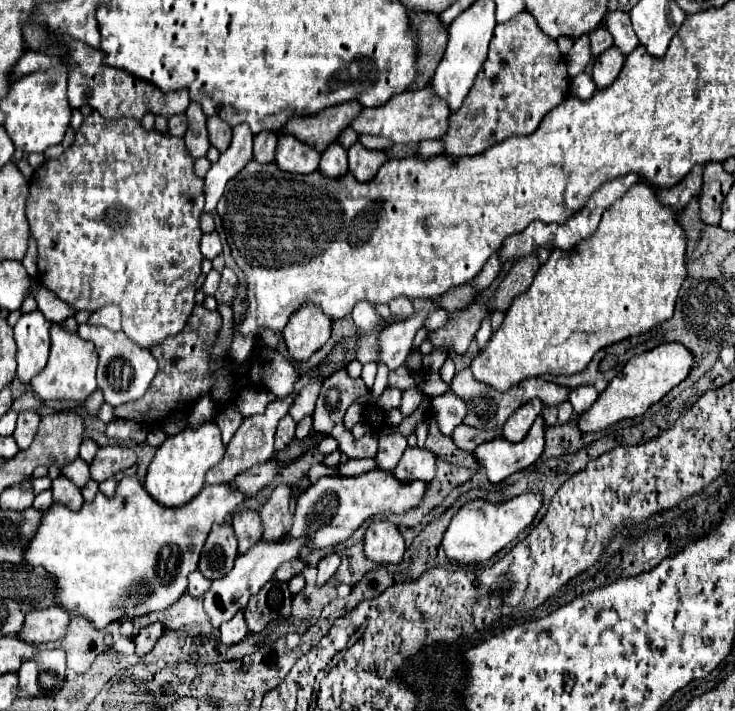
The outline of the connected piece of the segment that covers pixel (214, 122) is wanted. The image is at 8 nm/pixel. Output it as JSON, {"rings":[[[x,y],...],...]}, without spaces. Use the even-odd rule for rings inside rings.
{"rings":[[[212,116],[212,118],[208,118],[208,134],[210,134],[212,146],[216,146],[220,152],[224,152],[232,138],[232,126],[226,124],[224,120]]]}

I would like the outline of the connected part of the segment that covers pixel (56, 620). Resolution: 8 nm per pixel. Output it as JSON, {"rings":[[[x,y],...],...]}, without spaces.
{"rings":[[[44,608],[32,610],[26,614],[24,628],[20,630],[20,638],[38,646],[50,640],[62,640],[70,626],[70,614],[64,608]]]}

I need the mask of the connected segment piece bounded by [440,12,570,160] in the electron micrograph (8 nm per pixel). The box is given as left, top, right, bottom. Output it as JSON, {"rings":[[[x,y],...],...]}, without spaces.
{"rings":[[[520,12],[512,20],[498,24],[488,50],[488,56],[470,88],[464,106],[450,114],[448,130],[440,138],[446,158],[462,158],[484,154],[510,136],[532,134],[542,118],[564,102],[570,90],[570,74],[564,56],[558,52],[556,40],[546,36],[538,22]]]}

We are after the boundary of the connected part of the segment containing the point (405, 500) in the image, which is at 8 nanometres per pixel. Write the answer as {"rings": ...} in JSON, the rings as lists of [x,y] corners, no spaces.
{"rings":[[[372,470],[360,476],[322,476],[298,498],[288,536],[300,538],[308,534],[312,538],[312,548],[336,546],[346,542],[374,514],[406,514],[414,510],[420,504],[426,488],[428,484],[422,480],[402,482],[392,472],[384,470]]]}

